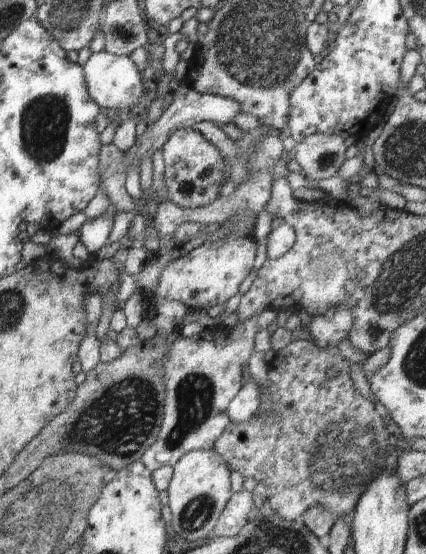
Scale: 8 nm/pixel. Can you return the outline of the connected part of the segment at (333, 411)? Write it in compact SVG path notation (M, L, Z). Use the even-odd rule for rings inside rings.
M292 341L285 348L270 354L269 357L269 372L268 372L268 394L270 394L270 402L272 410L268 412L268 416L263 419L260 416L252 416L244 423L230 422L224 433L216 440L215 452L226 460L227 466L232 471L238 471L242 477L252 477L267 490L267 503L270 509L277 513L286 521L300 521L301 517L315 505L319 505L327 512L330 512L334 518L348 520L353 509L356 507L358 500L366 493L368 486L379 478L385 468L387 460L387 441L389 440L389 432L387 430L387 422L383 420L380 414L376 411L375 405L364 399L358 390L354 389L352 378L350 377L350 362L343 358L341 350L338 346L318 347L311 341Z

